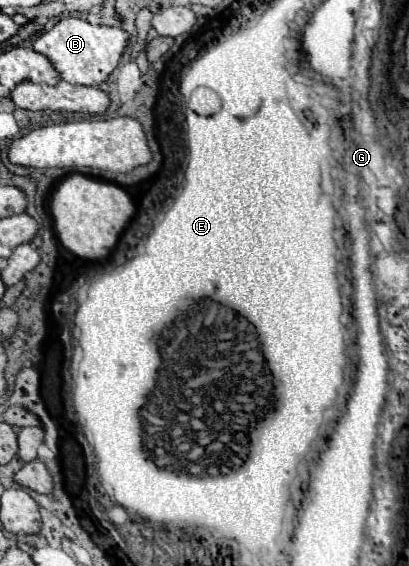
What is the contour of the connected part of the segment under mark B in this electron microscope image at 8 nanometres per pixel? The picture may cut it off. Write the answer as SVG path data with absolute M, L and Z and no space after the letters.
M65 17L53 29L41 33L33 41L33 49L51 61L51 65L57 69L61 81L67 81L73 85L97 87L103 81L107 81L107 77L119 65L121 55L127 47L127 39L129 39L129 33L125 33L121 29L91 25L91 23L75 19L75 17Z

